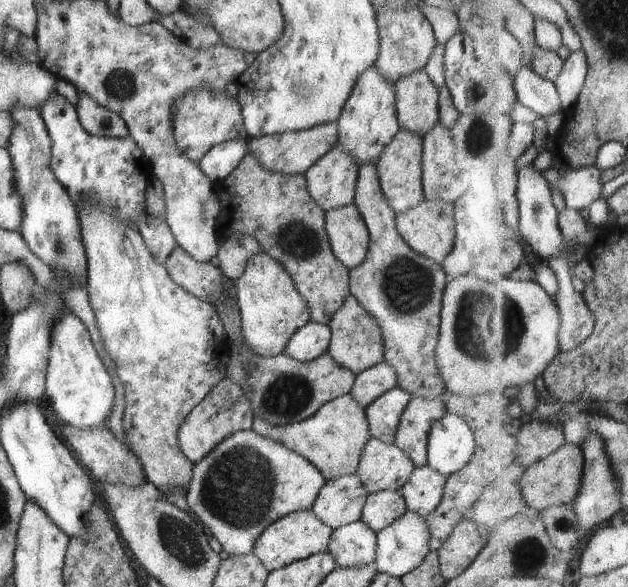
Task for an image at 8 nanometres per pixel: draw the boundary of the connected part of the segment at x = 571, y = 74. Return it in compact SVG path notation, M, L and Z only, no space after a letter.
M583 48L572 52L565 61L562 74L555 82L563 100L563 108L567 112L573 110L573 106L579 101L588 72L590 72L590 65L587 52Z

